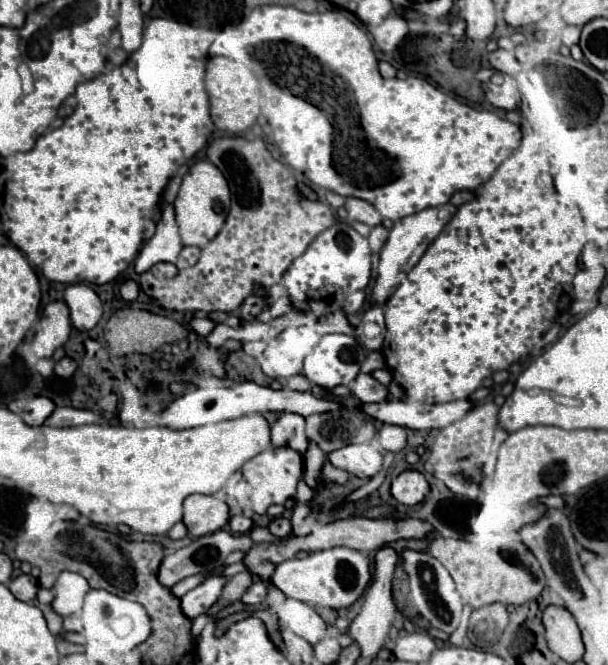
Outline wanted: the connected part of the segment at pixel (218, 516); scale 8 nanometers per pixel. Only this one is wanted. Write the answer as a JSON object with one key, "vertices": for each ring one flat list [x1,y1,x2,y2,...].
{"vertices":[[190,495,184,499,184,525,194,537,222,529,228,523,228,505,214,495]]}

